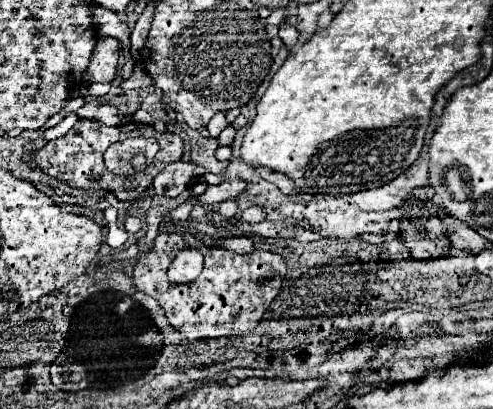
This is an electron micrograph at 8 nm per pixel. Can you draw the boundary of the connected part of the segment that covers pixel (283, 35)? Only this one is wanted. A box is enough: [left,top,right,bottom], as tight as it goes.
[278,23,298,51]

